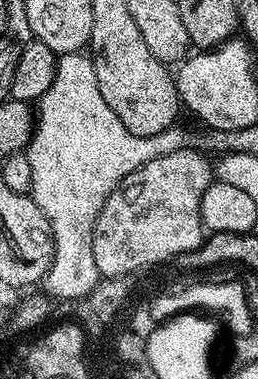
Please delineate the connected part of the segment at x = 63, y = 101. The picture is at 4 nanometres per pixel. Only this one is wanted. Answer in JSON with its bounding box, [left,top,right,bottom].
[27,52,189,302]

